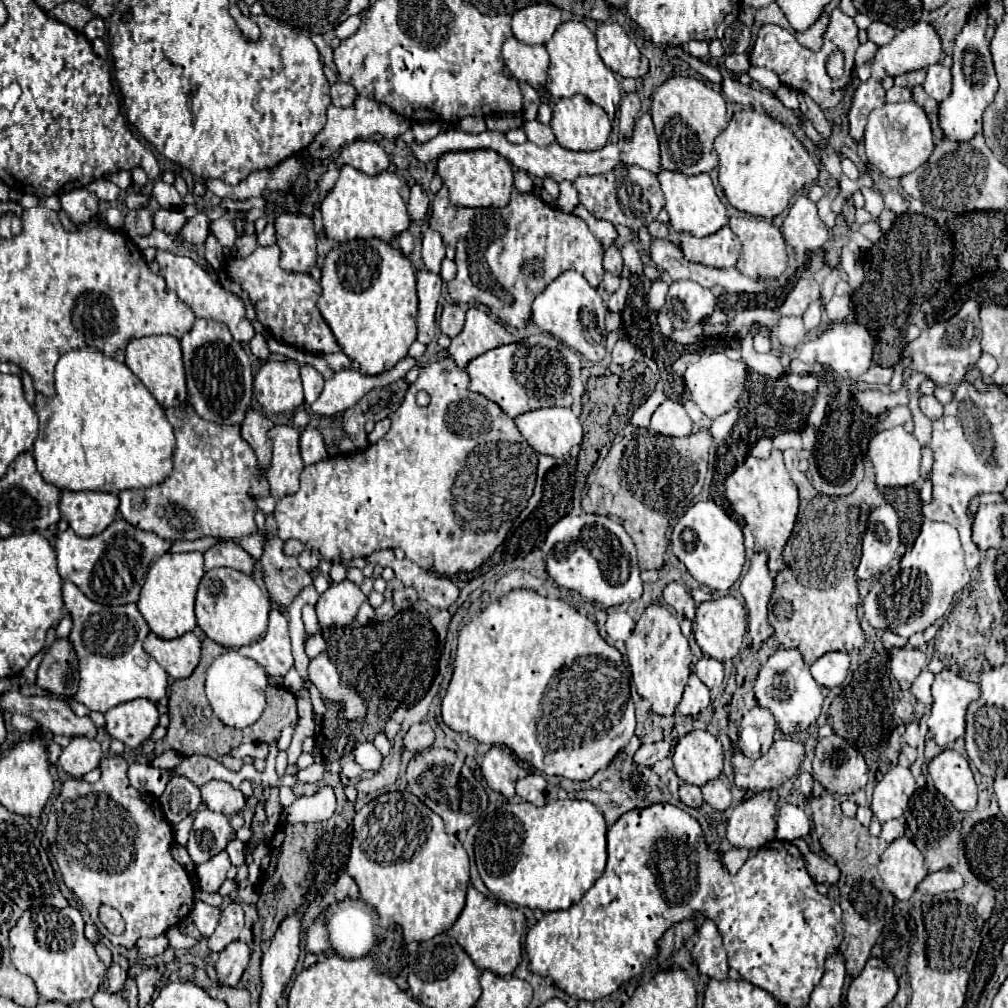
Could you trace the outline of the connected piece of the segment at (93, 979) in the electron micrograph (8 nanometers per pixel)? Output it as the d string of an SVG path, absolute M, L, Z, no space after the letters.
M41 906L41 908L29 908L21 914L17 924L11 928L11 962L21 974L27 974L33 978L41 1000L61 1000L65 1004L71 1004L73 1000L85 1000L93 998L97 988L101 986L105 978L105 964L99 960L93 944L83 934L83 918L77 908L53 908L53 906Z

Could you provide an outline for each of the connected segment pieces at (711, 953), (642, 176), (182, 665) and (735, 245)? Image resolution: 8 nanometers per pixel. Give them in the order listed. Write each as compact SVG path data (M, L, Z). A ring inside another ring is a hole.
M705 920L699 930L699 942L693 948L693 958L697 962L697 968L701 974L707 974L717 980L725 980L729 966L727 966L727 952L721 942L721 934L715 926L715 922Z
M615 166L607 174L597 176L581 176L575 182L575 188L579 192L579 202L599 220L609 220L611 224L625 224L633 232L639 230L639 226L649 226L659 210L665 206L665 198L659 186L659 180L653 172L647 172L639 166Z
M149 632L145 640L145 652L153 656L175 680L191 676L191 672L199 664L199 648L201 642L193 632L187 632L173 640L163 640Z
M723 226L719 232L705 238L695 238L683 232L679 240L687 260L711 268L733 268L741 254L741 240L729 226Z

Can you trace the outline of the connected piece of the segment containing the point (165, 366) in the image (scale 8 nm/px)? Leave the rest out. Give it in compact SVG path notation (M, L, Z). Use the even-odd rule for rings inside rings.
M145 336L135 338L127 344L125 364L129 370L147 386L147 390L157 398L163 408L181 406L187 398L186 375L181 358L181 344L175 336Z

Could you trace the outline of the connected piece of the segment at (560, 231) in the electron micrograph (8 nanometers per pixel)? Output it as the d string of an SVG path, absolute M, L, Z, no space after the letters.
M539 186L531 192L519 192L517 188L511 194L511 202L505 208L461 208L453 206L447 196L447 188L441 188L431 202L429 228L437 230L443 236L445 244L453 244L457 250L457 276L449 282L449 296L457 304L483 304L493 312L503 324L511 328L525 328L531 318L531 302L537 292L553 282L561 272L577 270L585 280L597 288L603 280L603 246L589 232L585 220L575 214L565 214L559 208L545 204L539 198Z

